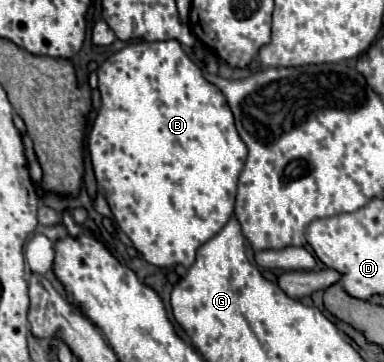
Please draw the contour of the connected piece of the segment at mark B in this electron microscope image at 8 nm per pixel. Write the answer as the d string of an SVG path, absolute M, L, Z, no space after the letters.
M176 39L126 45L100 65L98 89L102 105L88 135L88 151L98 187L118 227L148 263L156 267L190 267L196 249L232 217L238 177L248 157L226 97L202 77L202 71L186 57Z

